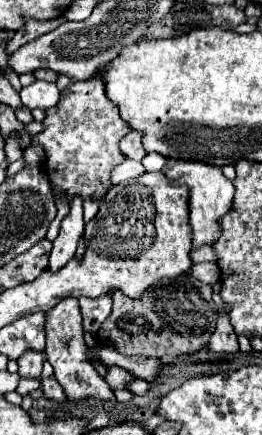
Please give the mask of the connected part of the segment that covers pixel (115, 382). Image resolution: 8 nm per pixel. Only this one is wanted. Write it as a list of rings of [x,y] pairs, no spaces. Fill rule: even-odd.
[[[118,366],[108,368],[106,382],[110,384],[110,388],[124,388],[124,386],[126,386],[126,382],[130,382],[130,380],[134,380],[134,376],[132,376],[132,374],[128,374],[126,370],[122,370],[122,368],[118,368]]]

